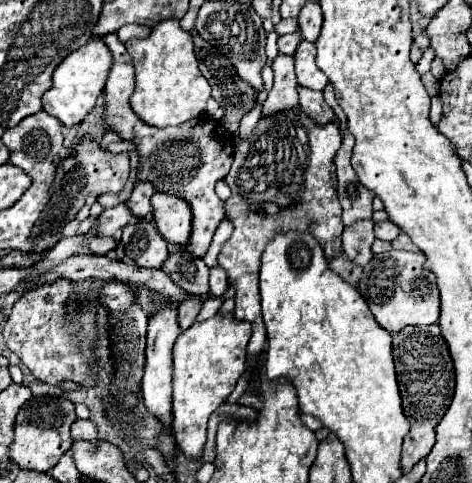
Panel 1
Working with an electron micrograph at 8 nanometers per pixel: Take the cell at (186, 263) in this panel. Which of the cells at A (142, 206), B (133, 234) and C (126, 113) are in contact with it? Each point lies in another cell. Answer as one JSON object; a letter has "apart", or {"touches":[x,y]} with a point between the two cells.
{"A":"apart","B":{"touches":[165,260]},"C":{"touches":[192,254]}}

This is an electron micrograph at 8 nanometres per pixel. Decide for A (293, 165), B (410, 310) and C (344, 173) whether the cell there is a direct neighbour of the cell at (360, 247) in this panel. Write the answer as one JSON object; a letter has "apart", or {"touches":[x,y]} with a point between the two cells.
{"A":{"touches":[341,237]},"B":{"touches":[368,261]},"C":{"touches":[357,220]}}

